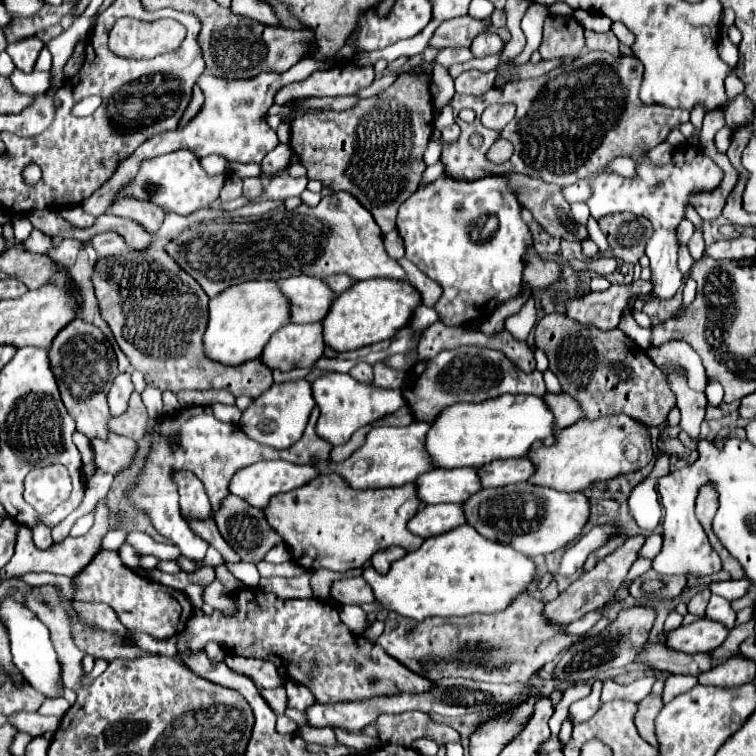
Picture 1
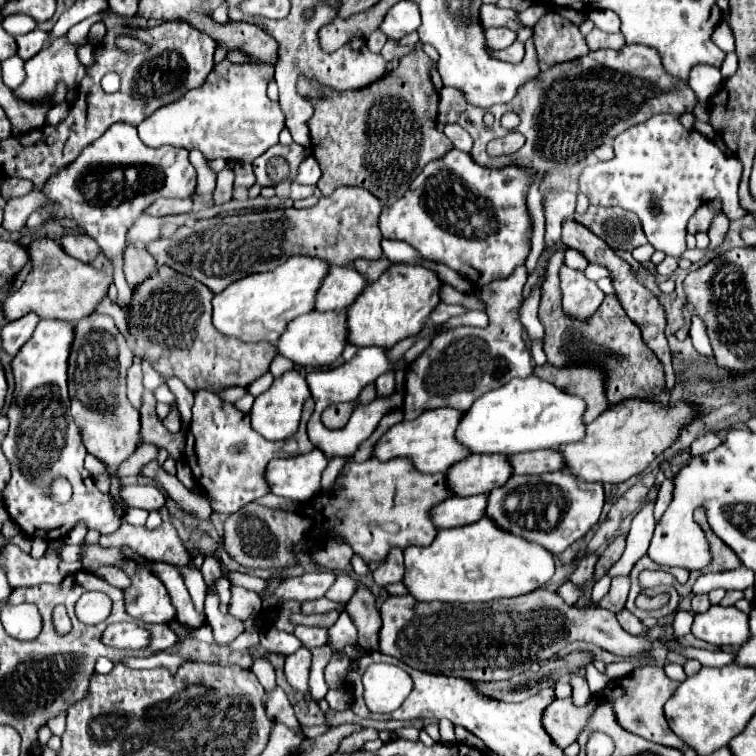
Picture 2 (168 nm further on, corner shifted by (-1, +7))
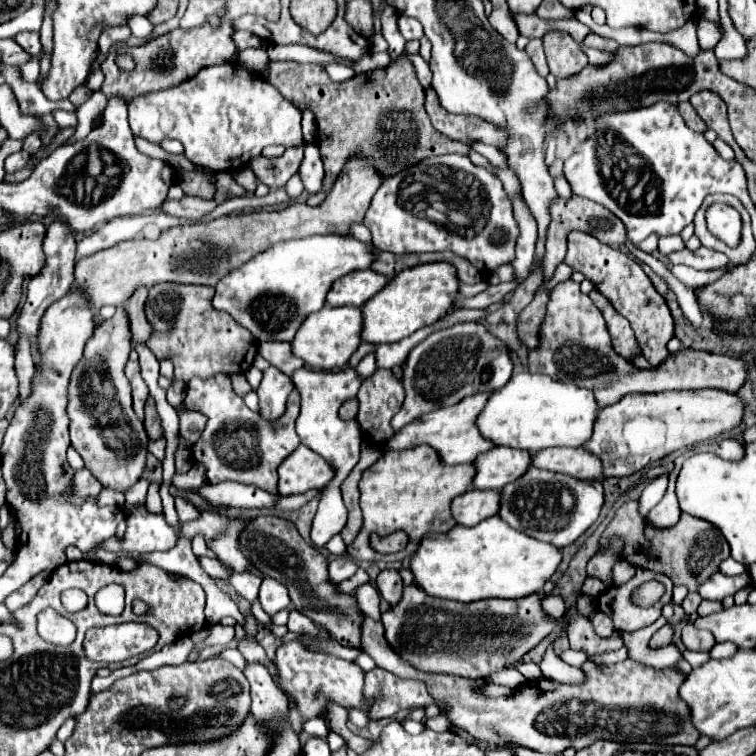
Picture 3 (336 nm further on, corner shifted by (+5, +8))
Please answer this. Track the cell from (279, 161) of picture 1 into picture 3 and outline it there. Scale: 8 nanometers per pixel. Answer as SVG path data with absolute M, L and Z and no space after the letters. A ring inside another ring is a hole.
M306 143L288 147L276 159L268 159L268 157L260 155L260 157L250 161L250 169L256 173L258 181L262 181L264 185L268 185L272 189L284 187L286 181L298 171L302 155L304 155L304 149L306 149Z

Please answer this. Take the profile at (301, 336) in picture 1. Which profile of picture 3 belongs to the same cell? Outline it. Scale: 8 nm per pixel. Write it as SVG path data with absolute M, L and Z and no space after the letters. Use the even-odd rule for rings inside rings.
M322 307L322 311L316 311L314 315L308 315L302 321L302 327L298 327L294 339L292 339L292 355L306 361L306 365L314 369L340 369L348 363L350 355L358 349L362 343L360 339L362 331L362 311L358 307Z

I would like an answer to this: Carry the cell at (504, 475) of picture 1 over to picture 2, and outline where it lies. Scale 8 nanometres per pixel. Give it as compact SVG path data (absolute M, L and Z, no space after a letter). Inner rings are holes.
M534 450L534 452L520 452L510 458L514 474L544 474L566 470L564 454L560 450Z

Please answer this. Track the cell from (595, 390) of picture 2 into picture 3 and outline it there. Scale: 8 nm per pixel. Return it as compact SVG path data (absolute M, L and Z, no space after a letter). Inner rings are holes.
M566 279L566 281L558 283L558 287L552 289L548 313L546 313L546 319L542 323L542 347L532 349L528 355L530 373L544 373L544 375L552 377L554 381L574 383L578 387L586 387L586 389L594 391L594 399L598 399L600 409L618 403L626 393L658 393L658 391L668 391L668 389L702 389L702 387L738 393L742 389L742 385L748 381L748 367L752 363L754 363L754 359L750 359L750 355L744 355L742 359L734 359L728 355L714 355L714 353L706 353L706 351L680 349L676 355L670 355L656 369L650 369L650 371L636 369L630 361L626 361L624 357L614 353L602 313L590 301L590 297L580 291L580 285L574 283L572 279Z

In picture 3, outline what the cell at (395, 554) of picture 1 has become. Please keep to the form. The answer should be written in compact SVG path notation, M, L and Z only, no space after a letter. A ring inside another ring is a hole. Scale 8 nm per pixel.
M390 567L390 569L382 569L378 573L378 579L376 579L376 587L380 591L380 595L390 603L390 605L396 605L398 599L402 597L402 577L400 577L400 571Z

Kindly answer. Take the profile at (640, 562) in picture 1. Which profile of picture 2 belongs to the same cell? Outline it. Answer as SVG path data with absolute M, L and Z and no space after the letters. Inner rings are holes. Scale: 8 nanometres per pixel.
M605 575L593 586L591 599L594 602L599 601L601 598L603 598L607 594L610 588L610 585L611 585L611 577Z

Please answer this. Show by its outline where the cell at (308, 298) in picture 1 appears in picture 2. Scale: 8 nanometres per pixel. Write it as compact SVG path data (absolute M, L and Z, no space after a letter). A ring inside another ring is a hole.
M332 266L328 280L324 280L320 292L316 294L316 310L342 312L364 292L366 286L366 278L360 276L360 272L356 272L352 266Z

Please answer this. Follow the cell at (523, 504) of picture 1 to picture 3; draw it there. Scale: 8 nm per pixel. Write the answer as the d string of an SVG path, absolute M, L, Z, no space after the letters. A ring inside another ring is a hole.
M530 467L520 479L502 487L502 501L498 517L516 531L522 531L538 541L552 543L562 549L574 543L600 515L604 493L602 483L596 479L574 479L570 475L540 471Z

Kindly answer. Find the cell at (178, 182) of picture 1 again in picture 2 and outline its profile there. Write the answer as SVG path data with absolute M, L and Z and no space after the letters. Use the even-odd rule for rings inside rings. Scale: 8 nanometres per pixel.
M116 122L104 132L104 136L100 136L100 140L88 144L74 162L70 162L66 168L58 170L44 182L42 194L50 204L34 210L26 226L34 228L54 218L72 220L74 224L84 228L84 234L92 236L114 264L114 284L118 290L116 304L126 314L132 298L122 272L122 250L128 228L156 198L190 198L194 194L194 188L196 170L188 162L188 150L174 146L150 148L142 144L132 124Z

